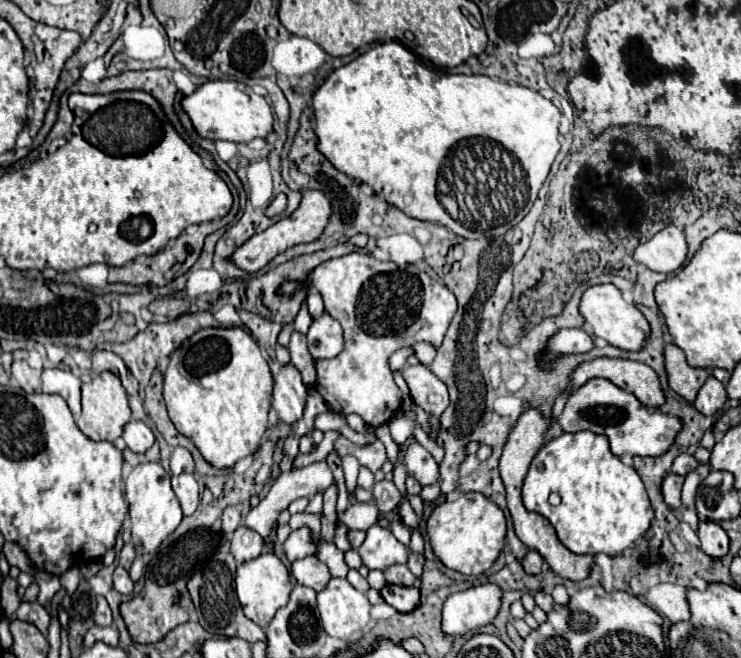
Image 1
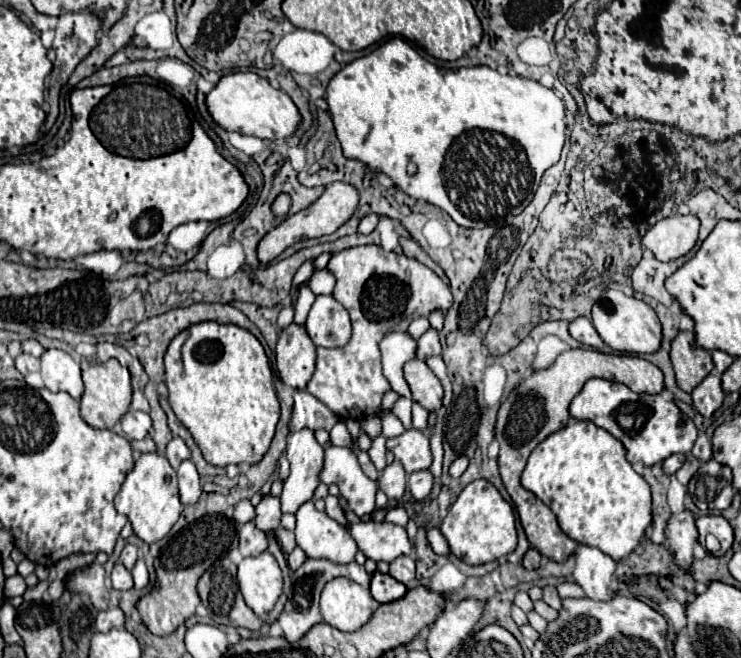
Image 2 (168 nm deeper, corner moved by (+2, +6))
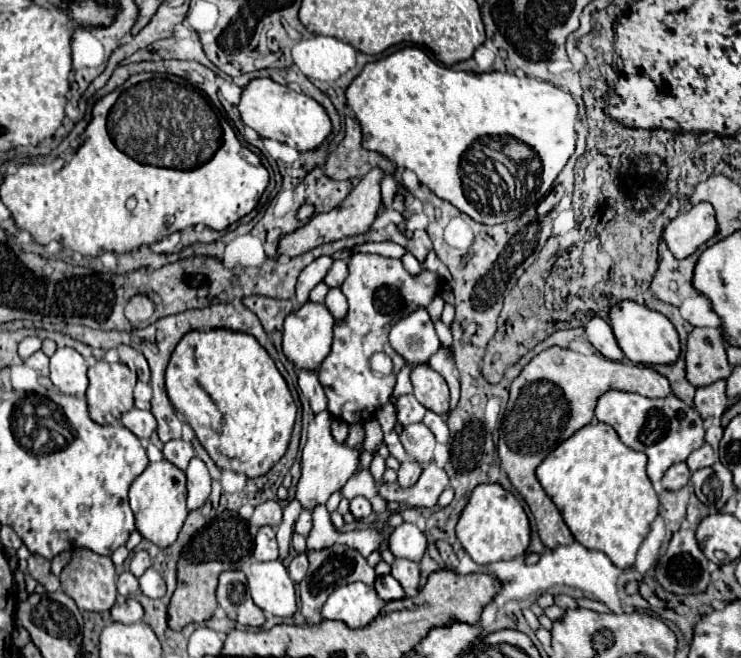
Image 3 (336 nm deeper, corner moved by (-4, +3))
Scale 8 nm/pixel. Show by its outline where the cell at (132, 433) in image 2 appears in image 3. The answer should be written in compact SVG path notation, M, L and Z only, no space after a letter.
M133 407L131 411L121 415L121 425L127 427L135 437L139 437L141 441L147 441L151 437L151 433L157 427L157 421L153 417L151 411L141 411L137 407Z

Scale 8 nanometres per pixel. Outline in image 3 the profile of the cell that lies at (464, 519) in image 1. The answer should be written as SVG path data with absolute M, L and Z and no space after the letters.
M499 483L477 485L457 523L457 539L477 565L525 555L525 549L529 547L529 535L531 527L521 503Z

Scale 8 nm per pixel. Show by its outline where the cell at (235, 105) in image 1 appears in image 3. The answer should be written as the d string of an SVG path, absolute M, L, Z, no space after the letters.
M253 79L243 87L241 99L237 103L241 121L251 127L259 137L275 139L297 151L315 149L331 131L331 121L325 109L311 97L295 93L289 87L275 83L273 79Z

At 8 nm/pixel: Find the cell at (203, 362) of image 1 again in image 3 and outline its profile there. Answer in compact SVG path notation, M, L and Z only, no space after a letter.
M229 329L187 333L171 355L165 373L165 385L173 407L183 413L199 443L205 447L219 469L231 469L245 473L247 477L259 477L265 475L287 451L297 407L273 359L253 335Z

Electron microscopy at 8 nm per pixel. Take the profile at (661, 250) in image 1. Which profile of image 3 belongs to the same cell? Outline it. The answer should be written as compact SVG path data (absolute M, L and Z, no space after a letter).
M697 203L687 213L675 217L663 231L663 241L675 259L685 259L697 251L717 231L715 211L709 203Z

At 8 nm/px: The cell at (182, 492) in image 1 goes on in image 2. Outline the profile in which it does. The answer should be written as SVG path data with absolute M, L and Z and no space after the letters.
M185 460L179 468L179 494L181 494L181 504L195 504L201 496L201 478L197 474L197 468L191 460Z

